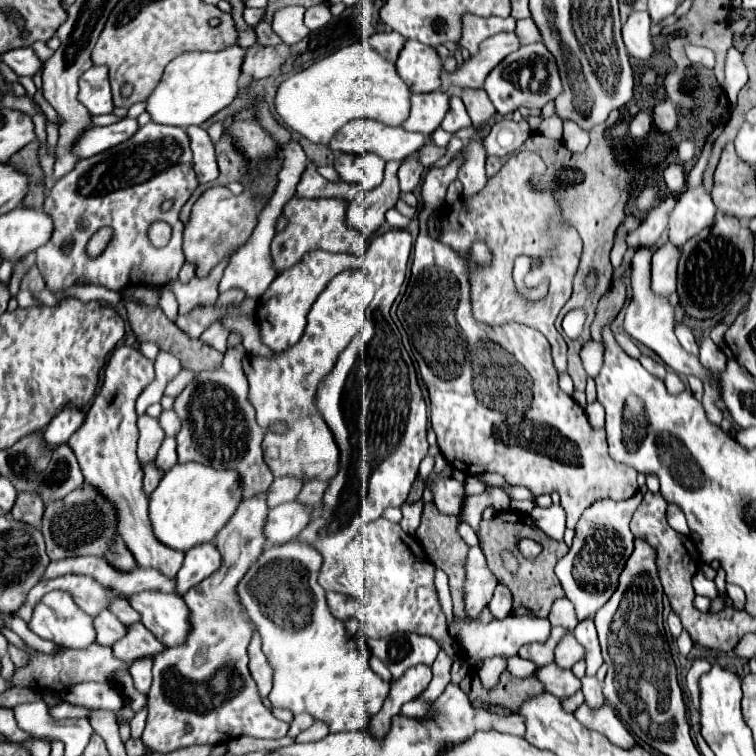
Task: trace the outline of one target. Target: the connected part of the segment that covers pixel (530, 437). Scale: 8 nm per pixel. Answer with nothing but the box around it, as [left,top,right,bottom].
[397,161,637,529]

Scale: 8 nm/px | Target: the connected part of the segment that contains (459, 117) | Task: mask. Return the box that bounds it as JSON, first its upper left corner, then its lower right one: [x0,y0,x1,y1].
[441,95,471,133]

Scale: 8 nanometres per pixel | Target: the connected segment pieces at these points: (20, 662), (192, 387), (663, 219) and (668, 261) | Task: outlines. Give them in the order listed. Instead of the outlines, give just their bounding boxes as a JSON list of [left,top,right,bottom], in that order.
[[8,644,29,668],[173,347,273,499],[627,195,677,247],[651,241,679,297]]

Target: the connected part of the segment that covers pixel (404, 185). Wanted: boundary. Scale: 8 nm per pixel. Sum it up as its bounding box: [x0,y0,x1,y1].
[399,151,423,191]

